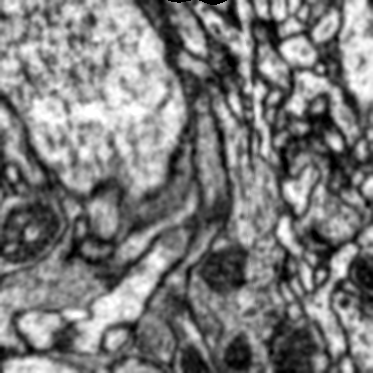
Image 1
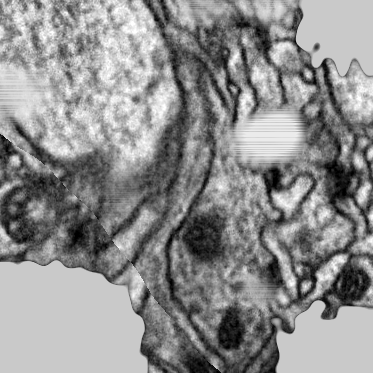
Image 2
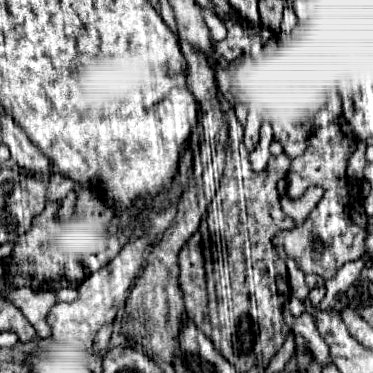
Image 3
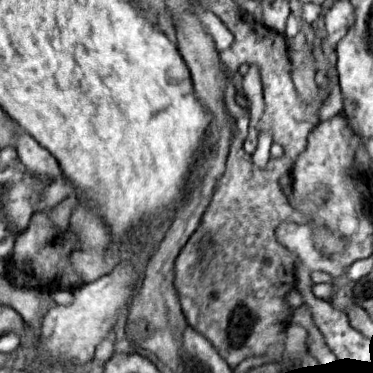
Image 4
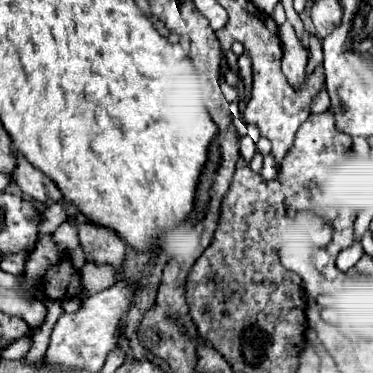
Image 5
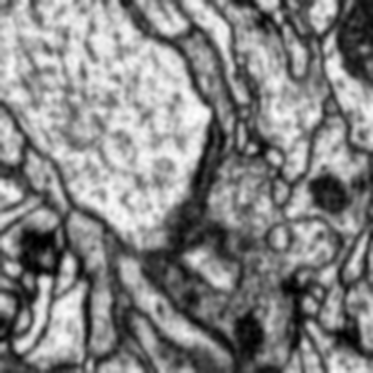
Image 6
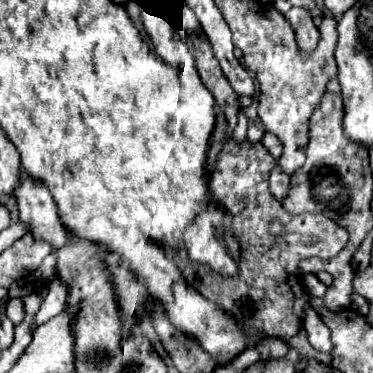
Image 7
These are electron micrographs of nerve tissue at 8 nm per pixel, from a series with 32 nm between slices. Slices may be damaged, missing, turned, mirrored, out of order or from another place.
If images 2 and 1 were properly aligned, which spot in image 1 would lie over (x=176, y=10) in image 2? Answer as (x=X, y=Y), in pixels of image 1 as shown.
(x=188, y=40)

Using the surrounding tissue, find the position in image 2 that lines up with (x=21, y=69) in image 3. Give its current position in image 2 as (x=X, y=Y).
(x=10, y=60)

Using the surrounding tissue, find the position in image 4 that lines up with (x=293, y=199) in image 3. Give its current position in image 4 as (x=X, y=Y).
(x=300, y=195)

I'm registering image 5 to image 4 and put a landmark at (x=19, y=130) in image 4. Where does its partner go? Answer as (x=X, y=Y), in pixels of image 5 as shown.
(x=12, y=148)

